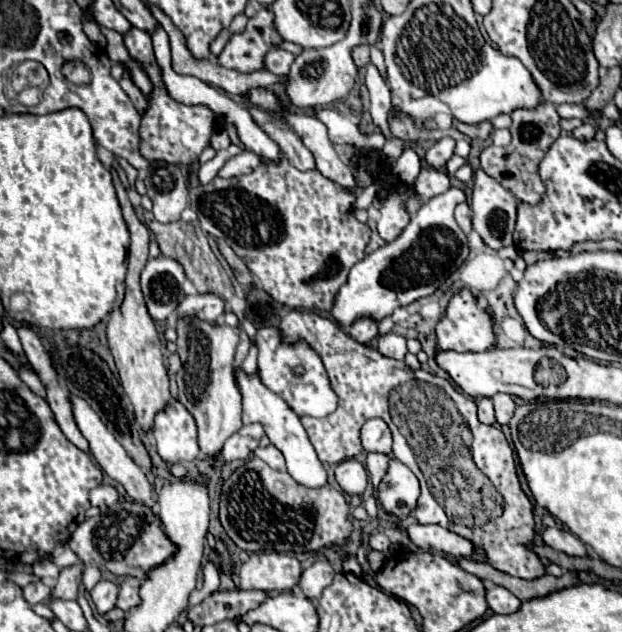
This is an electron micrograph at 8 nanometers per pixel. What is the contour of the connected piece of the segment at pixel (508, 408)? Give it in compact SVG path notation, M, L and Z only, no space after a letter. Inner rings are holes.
M496 394L492 398L492 402L494 402L494 410L496 410L496 422L506 426L510 422L510 418L514 416L514 410L516 410L512 396L510 394Z

